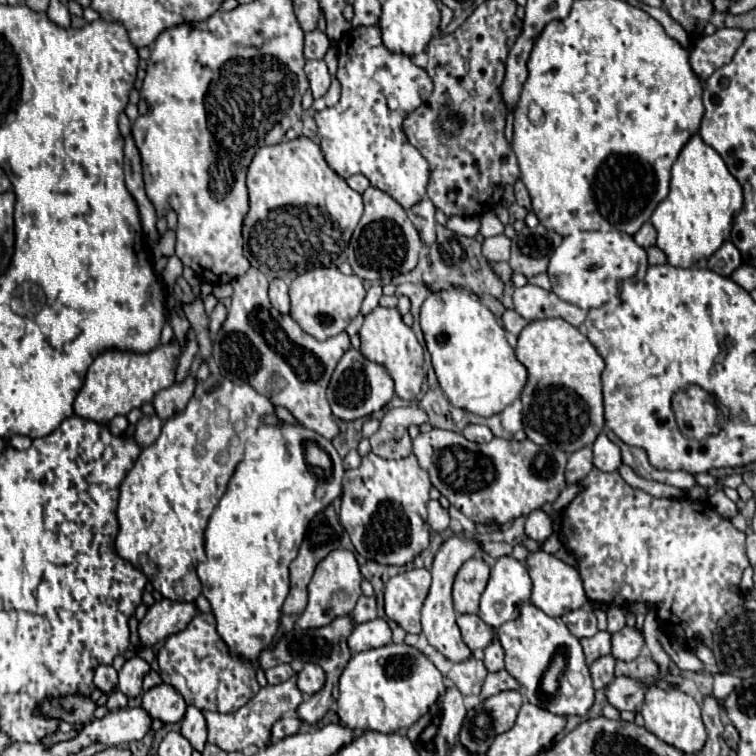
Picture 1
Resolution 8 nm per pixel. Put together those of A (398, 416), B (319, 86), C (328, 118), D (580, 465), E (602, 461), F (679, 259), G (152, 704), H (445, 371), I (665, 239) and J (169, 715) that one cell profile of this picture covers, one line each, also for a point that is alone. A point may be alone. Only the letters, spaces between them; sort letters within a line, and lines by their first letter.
A
B
C
D
E
F I
G J
H

